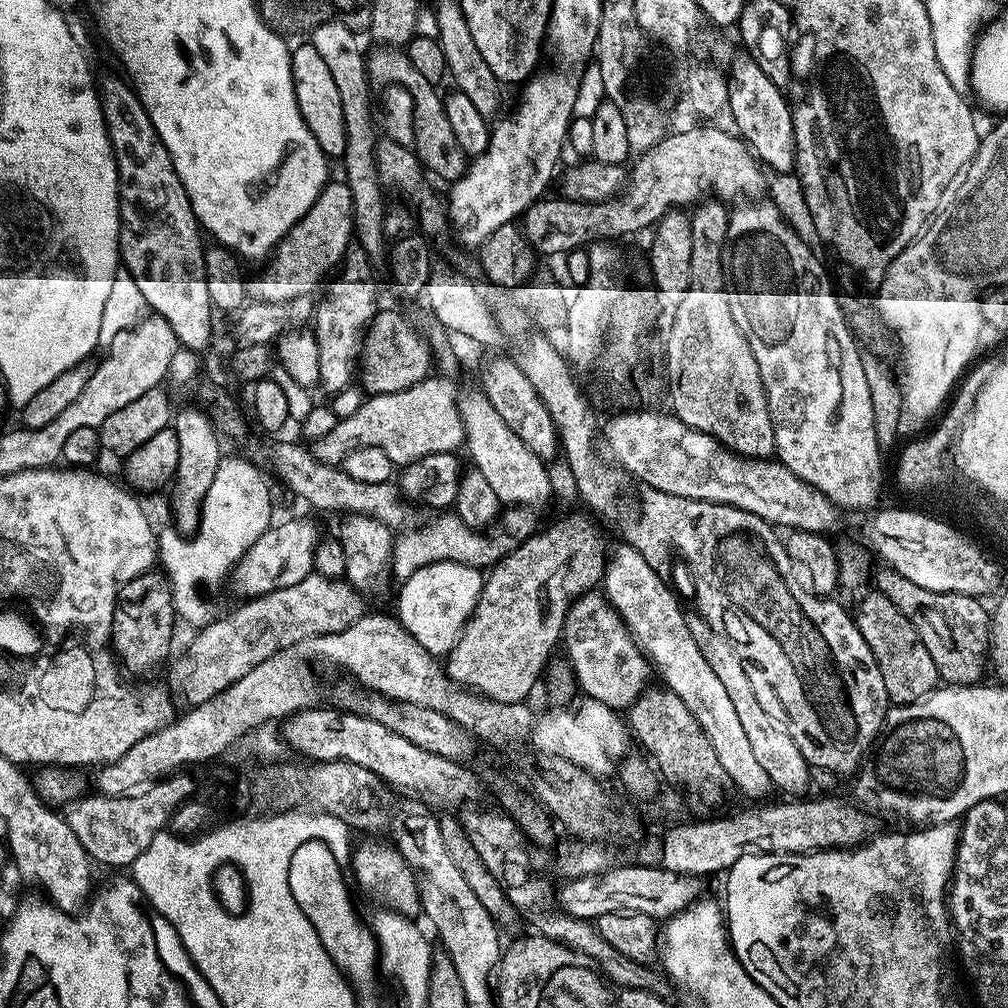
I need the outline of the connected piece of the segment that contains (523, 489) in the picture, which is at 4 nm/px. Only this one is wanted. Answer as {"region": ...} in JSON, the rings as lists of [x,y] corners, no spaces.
{"region":[[[477,394],[477,396],[459,397],[460,417],[464,422],[466,433],[466,452],[472,455],[475,471],[490,482],[494,494],[498,494],[501,505],[504,506],[537,506],[544,504],[548,499],[553,499],[553,492],[548,477],[548,464],[538,459],[536,455],[528,449],[526,442],[502,422],[498,410],[489,402],[487,396]]]}

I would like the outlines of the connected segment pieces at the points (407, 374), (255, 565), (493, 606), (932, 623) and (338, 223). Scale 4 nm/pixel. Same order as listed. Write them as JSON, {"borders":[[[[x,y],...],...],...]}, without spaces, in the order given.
{"borders":[[[[377,311],[364,333],[364,343],[358,353],[358,380],[364,383],[365,393],[377,396],[406,390],[427,380],[433,371],[432,364],[434,352],[425,337],[423,340],[398,313]]],[[[284,520],[273,523],[250,546],[236,567],[232,569],[230,585],[240,598],[265,596],[267,592],[273,592],[286,586],[294,586],[294,582],[302,582],[302,578],[313,575],[314,554],[322,537],[312,520]]],[[[587,515],[584,516],[568,516],[565,520],[560,520],[557,524],[552,524],[548,529],[545,530],[537,530],[536,533],[532,536],[527,536],[526,539],[519,541],[516,545],[516,549],[512,552],[507,552],[504,557],[502,557],[497,564],[492,565],[490,571],[484,577],[484,588],[480,591],[480,597],[478,598],[478,602],[476,603],[476,609],[472,611],[472,616],[468,619],[467,623],[464,624],[464,628],[460,631],[460,637],[458,638],[458,642],[452,648],[452,651],[448,653],[446,657],[446,671],[450,679],[453,680],[454,683],[459,684],[465,688],[471,688],[472,691],[480,693],[482,696],[488,696],[491,700],[497,700],[498,702],[506,702],[507,704],[518,704],[524,701],[527,701],[529,698],[528,695],[531,694],[532,691],[536,688],[536,683],[541,683],[542,677],[545,675],[546,669],[549,667],[550,660],[548,658],[551,656],[552,651],[555,648],[558,648],[558,645],[561,643],[562,637],[564,635],[564,619],[566,618],[566,614],[568,613],[568,607],[571,606],[575,600],[580,599],[581,596],[586,592],[593,591],[603,581],[604,579],[604,569],[606,567],[606,548],[604,552],[604,536],[602,533],[596,529],[597,521],[595,519],[589,518]]],[[[883,570],[876,576],[875,591],[880,592],[914,626],[922,638],[922,646],[934,658],[941,681],[948,686],[967,686],[979,683],[986,672],[991,643],[991,613],[979,597],[960,593],[936,593],[916,586],[910,579],[891,570]]],[[[329,181],[314,206],[310,206],[303,218],[280,240],[280,245],[267,261],[268,269],[253,284],[251,281],[251,291],[252,288],[256,291],[255,299],[266,303],[284,303],[288,299],[315,293],[320,276],[326,275],[343,261],[345,250],[353,243],[355,227],[354,198],[347,181]]]]}

